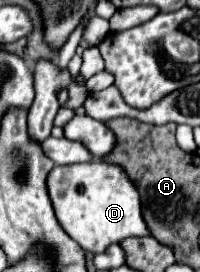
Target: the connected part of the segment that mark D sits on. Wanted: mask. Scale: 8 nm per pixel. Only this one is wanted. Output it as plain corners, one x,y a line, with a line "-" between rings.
94,160
84,164
54,166
46,178
46,186
60,226
86,252
98,254
124,238
148,236
150,232
140,212
140,196
136,186
116,164

